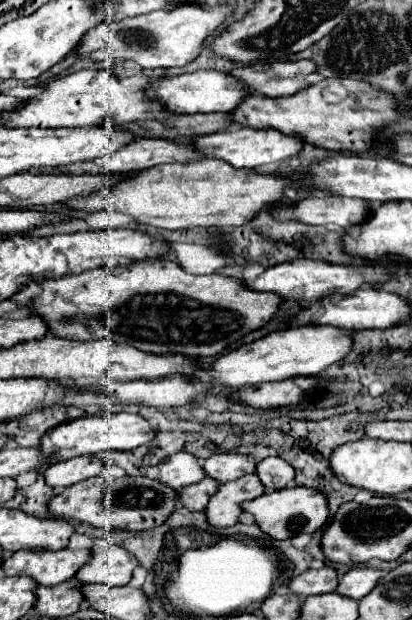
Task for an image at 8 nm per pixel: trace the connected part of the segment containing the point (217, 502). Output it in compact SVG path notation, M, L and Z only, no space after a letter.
M247 474L239 480L221 484L219 492L211 496L205 516L211 526L233 526L243 514L243 502L255 500L261 494L265 494L265 486L261 484L257 474Z

